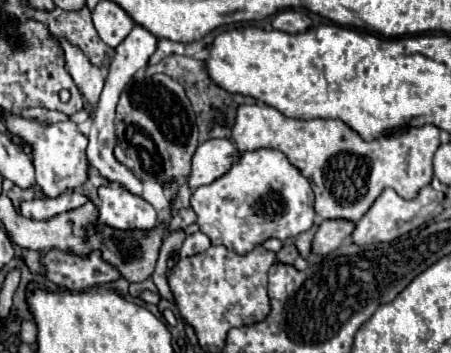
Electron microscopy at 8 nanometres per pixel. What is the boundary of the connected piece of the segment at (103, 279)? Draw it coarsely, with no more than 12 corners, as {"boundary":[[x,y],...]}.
{"boundary":[[46,249],[46,277],[70,291],[120,279],[102,253]]}

